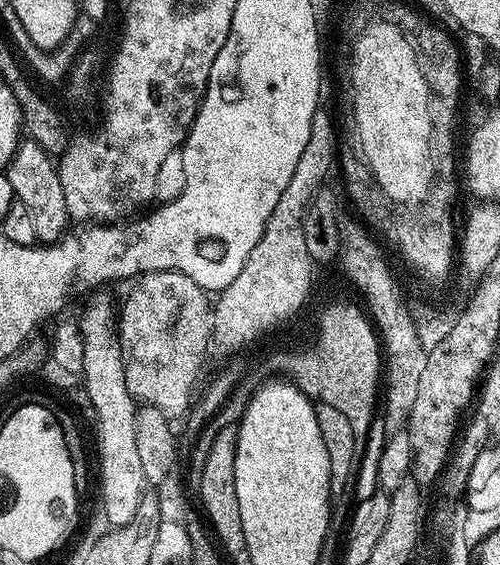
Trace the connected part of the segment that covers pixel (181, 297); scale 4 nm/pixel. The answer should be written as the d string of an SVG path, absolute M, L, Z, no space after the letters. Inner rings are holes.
M157 271L142 274L134 282L135 290L127 297L117 313L117 332L121 359L125 367L125 387L136 402L151 406L163 412L170 419L176 419L188 412L193 405L191 392L195 389L195 380L199 377L199 368L203 365L203 356L209 353L209 297L189 275L177 271Z

